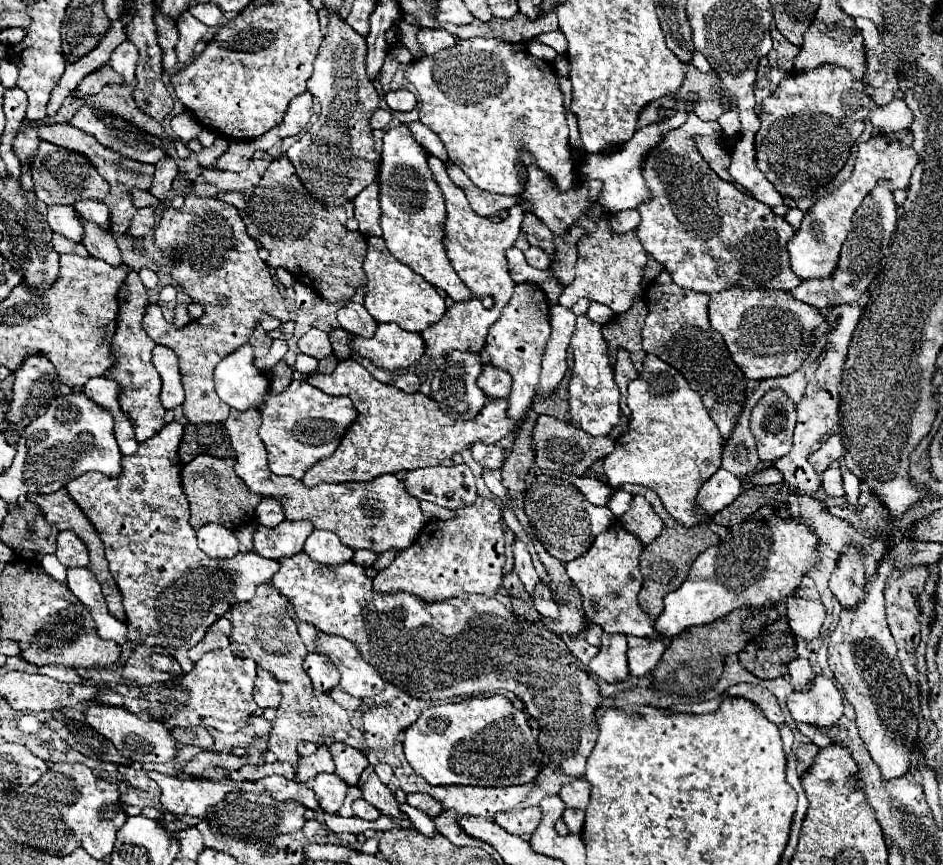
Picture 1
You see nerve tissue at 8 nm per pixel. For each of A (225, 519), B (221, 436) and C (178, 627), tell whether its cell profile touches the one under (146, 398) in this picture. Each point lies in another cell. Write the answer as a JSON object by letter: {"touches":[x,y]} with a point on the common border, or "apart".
{"A":"apart","B":"apart","C":{"touches":[152,435]}}

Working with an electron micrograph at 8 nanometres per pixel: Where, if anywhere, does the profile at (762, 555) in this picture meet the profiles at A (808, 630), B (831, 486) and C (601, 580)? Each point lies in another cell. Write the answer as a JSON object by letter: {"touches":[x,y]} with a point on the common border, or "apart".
{"A":{"touches":[788,597]},"B":"apart","C":{"touches":[654,625]}}

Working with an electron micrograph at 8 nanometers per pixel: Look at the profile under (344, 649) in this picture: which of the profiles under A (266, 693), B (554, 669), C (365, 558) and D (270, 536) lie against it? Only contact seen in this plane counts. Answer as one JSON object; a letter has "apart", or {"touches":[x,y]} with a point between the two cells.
{"A":"apart","B":{"touches":[358,650]},"C":"apart","D":"apart"}

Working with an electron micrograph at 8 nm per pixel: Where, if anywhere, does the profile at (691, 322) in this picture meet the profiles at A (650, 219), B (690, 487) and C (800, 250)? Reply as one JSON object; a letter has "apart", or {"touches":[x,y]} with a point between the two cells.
{"A":{"touches":[681,286]},"B":{"touches":[693,389]},"C":"apart"}

